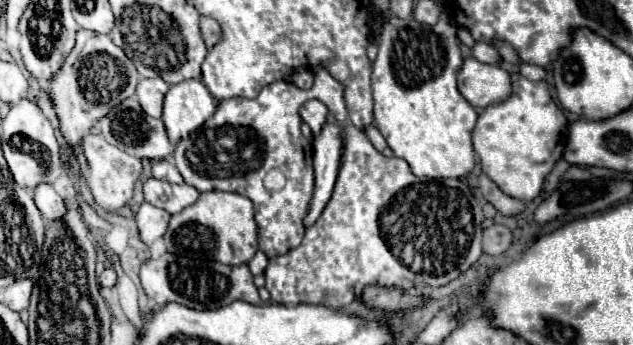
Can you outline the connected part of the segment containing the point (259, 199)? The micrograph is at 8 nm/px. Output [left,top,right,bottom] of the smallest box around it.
[174,68,346,256]

